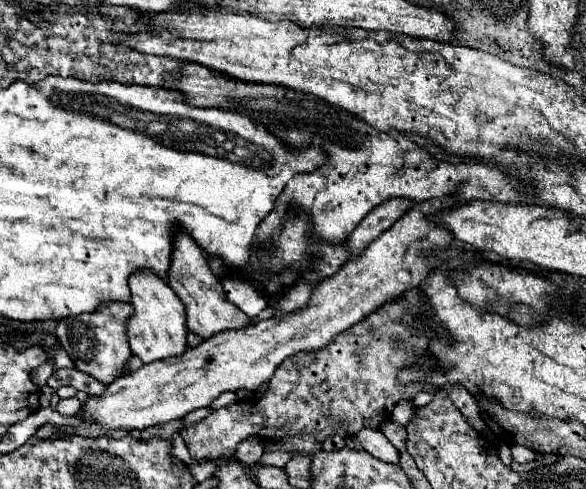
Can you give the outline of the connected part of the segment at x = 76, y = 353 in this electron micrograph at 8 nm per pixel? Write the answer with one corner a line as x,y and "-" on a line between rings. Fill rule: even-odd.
111,302
109,306
101,306
99,312
69,316
57,322
57,338
61,348
75,362
75,368
89,374
101,384
111,384
123,372
127,372
127,364
131,358
131,348
127,342
127,320
133,316
131,304

